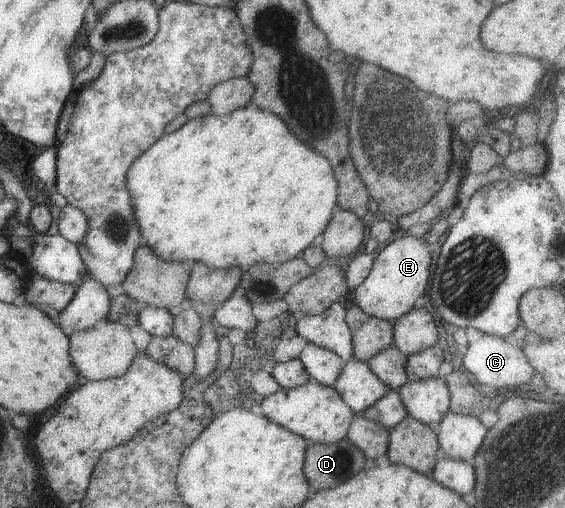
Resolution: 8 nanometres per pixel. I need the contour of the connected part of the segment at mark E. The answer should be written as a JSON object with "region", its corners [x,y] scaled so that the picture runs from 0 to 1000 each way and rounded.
{"region":[[[717,461],[703,472],[688,474],[664,504],[646,551],[625,569],[625,594],[648,620],[696,636],[729,608],[742,583],[749,583],[759,551],[763,504],[747,472]]]}

